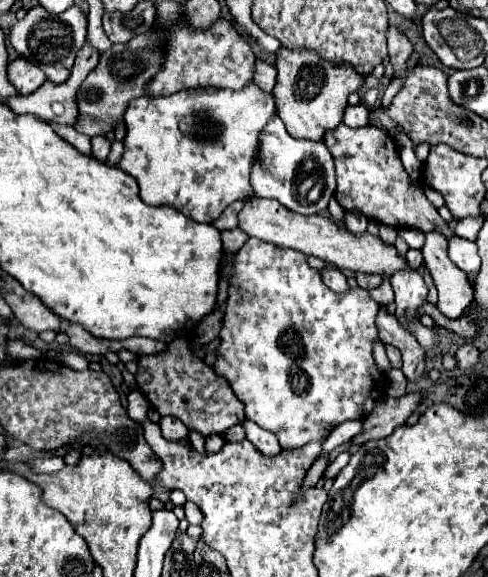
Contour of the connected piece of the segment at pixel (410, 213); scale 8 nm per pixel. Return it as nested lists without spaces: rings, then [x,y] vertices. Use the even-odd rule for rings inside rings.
[[[340,124],[338,128],[326,132],[324,142],[336,162],[336,200],[346,210],[358,210],[370,220],[390,224],[394,228],[420,228],[422,232],[440,232],[452,238],[448,222],[444,222],[438,210],[428,202],[422,192],[420,182],[410,182],[394,138],[374,126],[348,128]]]

